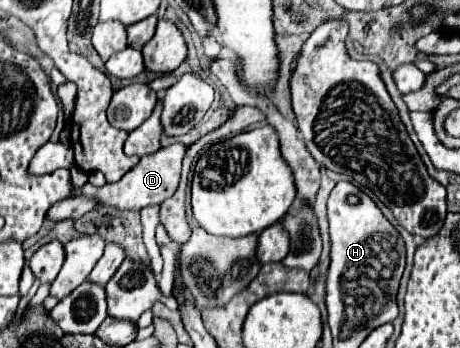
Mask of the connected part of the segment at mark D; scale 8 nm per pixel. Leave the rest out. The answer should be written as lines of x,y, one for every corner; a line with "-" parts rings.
172,144
172,146
160,148
154,154
142,156
140,162
122,176
122,180
118,180
114,184
104,184
102,188
96,188
88,182
82,188
82,194
98,200
100,206
114,206
120,210
142,210
146,206
162,204
166,198
170,198
176,192
176,188
180,184
180,168
182,168
182,158
184,158
186,150
188,150
188,146
184,146
184,144

